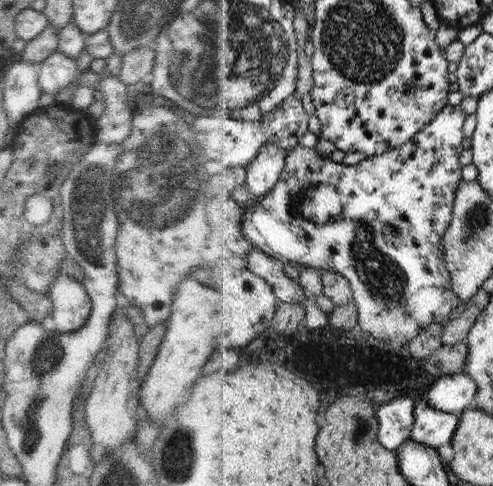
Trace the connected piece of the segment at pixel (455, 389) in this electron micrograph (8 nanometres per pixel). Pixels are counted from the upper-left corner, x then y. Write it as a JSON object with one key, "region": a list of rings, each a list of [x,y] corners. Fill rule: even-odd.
{"region":[[[465,372],[437,378],[424,397],[438,410],[462,414],[476,406],[477,387]]]}

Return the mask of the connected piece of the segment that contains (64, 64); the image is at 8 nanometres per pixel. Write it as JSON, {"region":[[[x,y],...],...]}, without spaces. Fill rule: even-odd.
{"region":[[[52,52],[38,65],[38,86],[44,94],[57,95],[70,85],[78,76],[76,60],[70,59],[64,52]]]}

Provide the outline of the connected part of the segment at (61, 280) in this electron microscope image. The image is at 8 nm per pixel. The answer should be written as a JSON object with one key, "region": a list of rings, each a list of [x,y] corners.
{"region":[[[58,272],[53,277],[46,296],[54,304],[52,317],[61,333],[79,330],[90,317],[92,303],[83,282],[66,272]]]}

